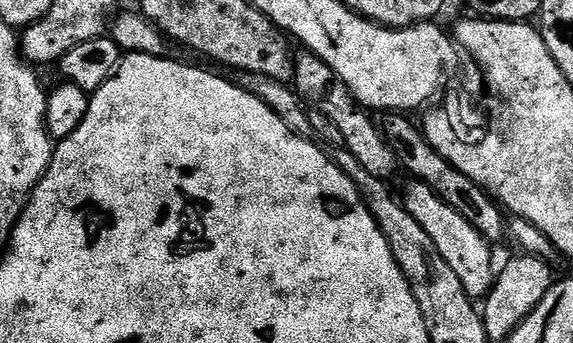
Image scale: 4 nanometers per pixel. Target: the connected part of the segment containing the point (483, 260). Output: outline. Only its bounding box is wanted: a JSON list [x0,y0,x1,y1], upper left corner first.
[402,181,498,301]

